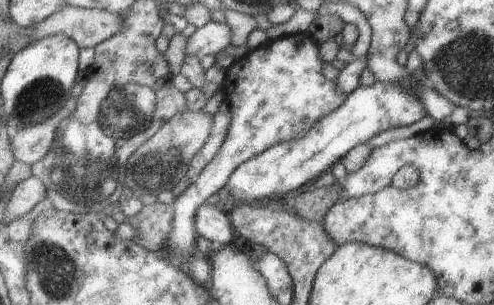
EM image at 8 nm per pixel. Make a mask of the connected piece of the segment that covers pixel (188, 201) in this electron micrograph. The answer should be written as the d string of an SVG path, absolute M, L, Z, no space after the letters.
M306 33L284 35L235 55L221 84L224 99L231 108L227 135L215 157L190 179L190 184L172 201L172 230L164 242L162 258L184 268L185 259L196 249L194 241L198 233L193 216L198 205L212 199L241 162L276 143L302 136L315 121L341 105L345 96L335 91L331 80L323 77L322 63L318 43Z

